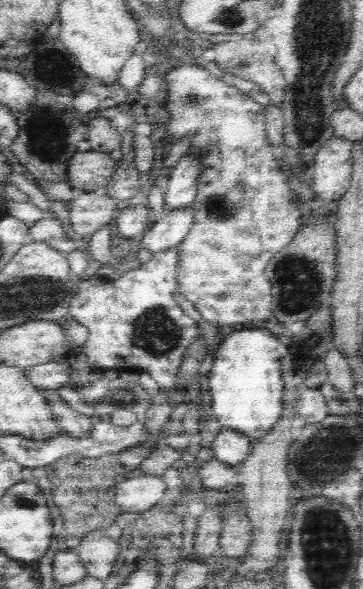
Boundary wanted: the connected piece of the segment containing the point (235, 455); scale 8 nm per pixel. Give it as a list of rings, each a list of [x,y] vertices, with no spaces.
[[[261,325],[235,330],[227,334],[215,350],[215,359],[208,376],[211,392],[208,411],[221,425],[212,441],[211,450],[217,460],[233,467],[240,465],[250,453],[251,443],[270,432],[283,409],[280,341]]]

